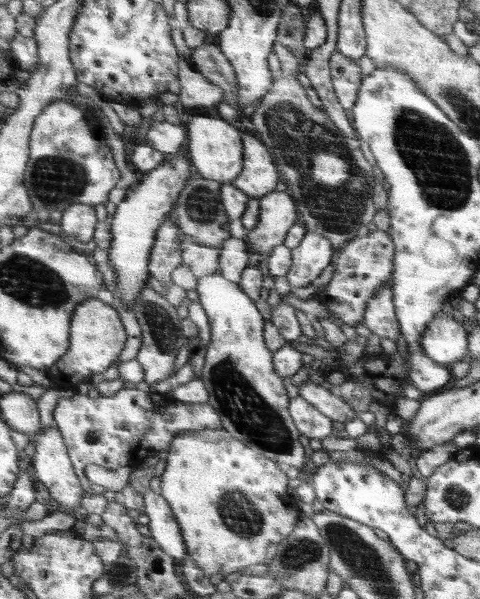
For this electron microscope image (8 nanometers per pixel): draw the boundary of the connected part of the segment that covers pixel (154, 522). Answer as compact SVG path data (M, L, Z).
M149 489L145 494L145 513L150 517L149 527L152 537L157 545L169 557L172 557L177 565L187 557L187 549L180 523L172 511L171 505L160 493Z

